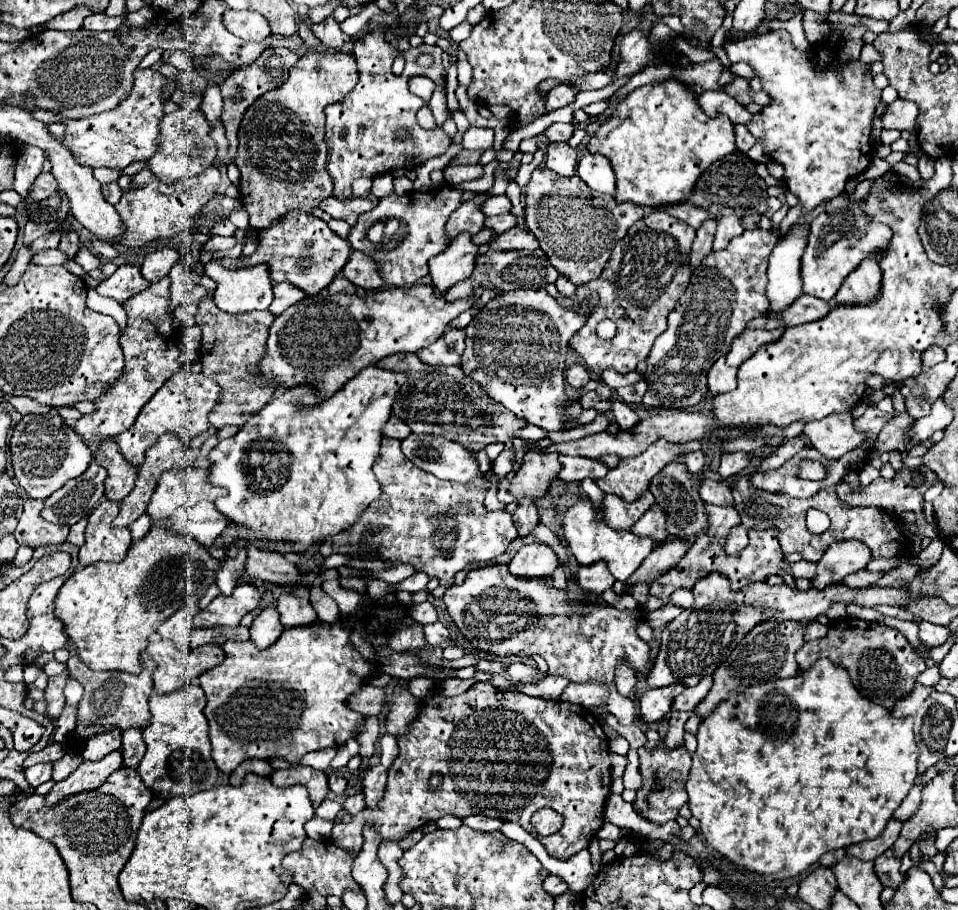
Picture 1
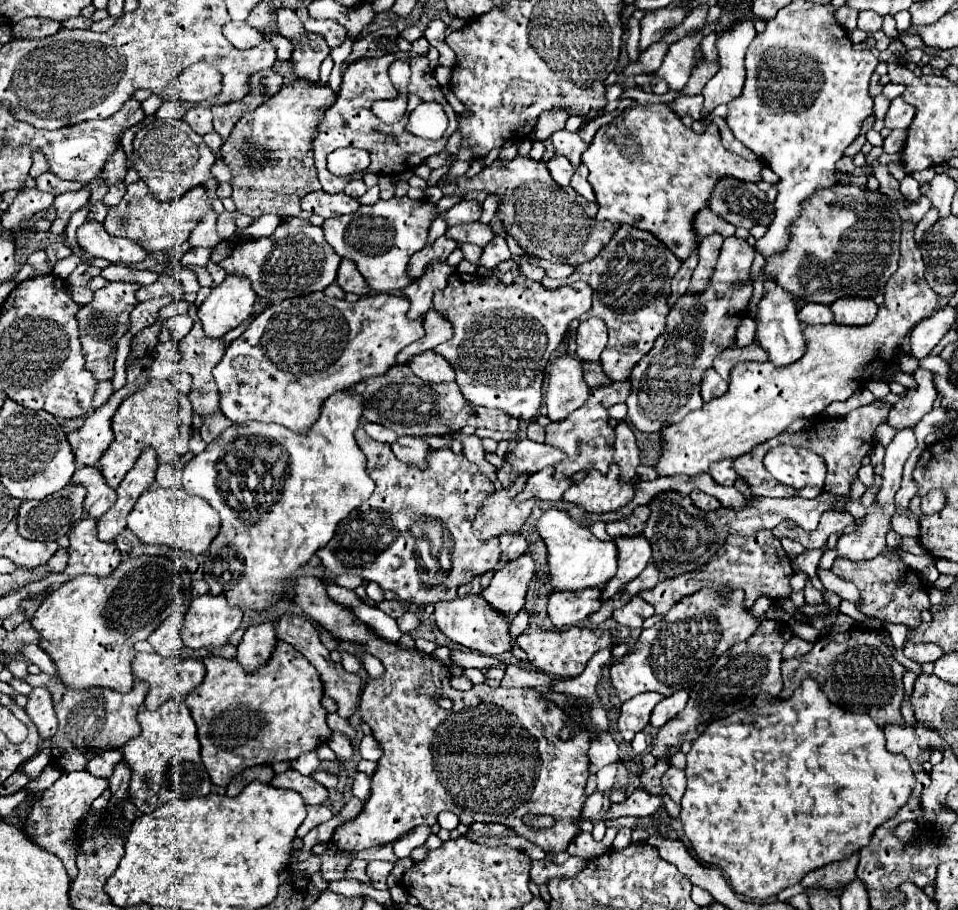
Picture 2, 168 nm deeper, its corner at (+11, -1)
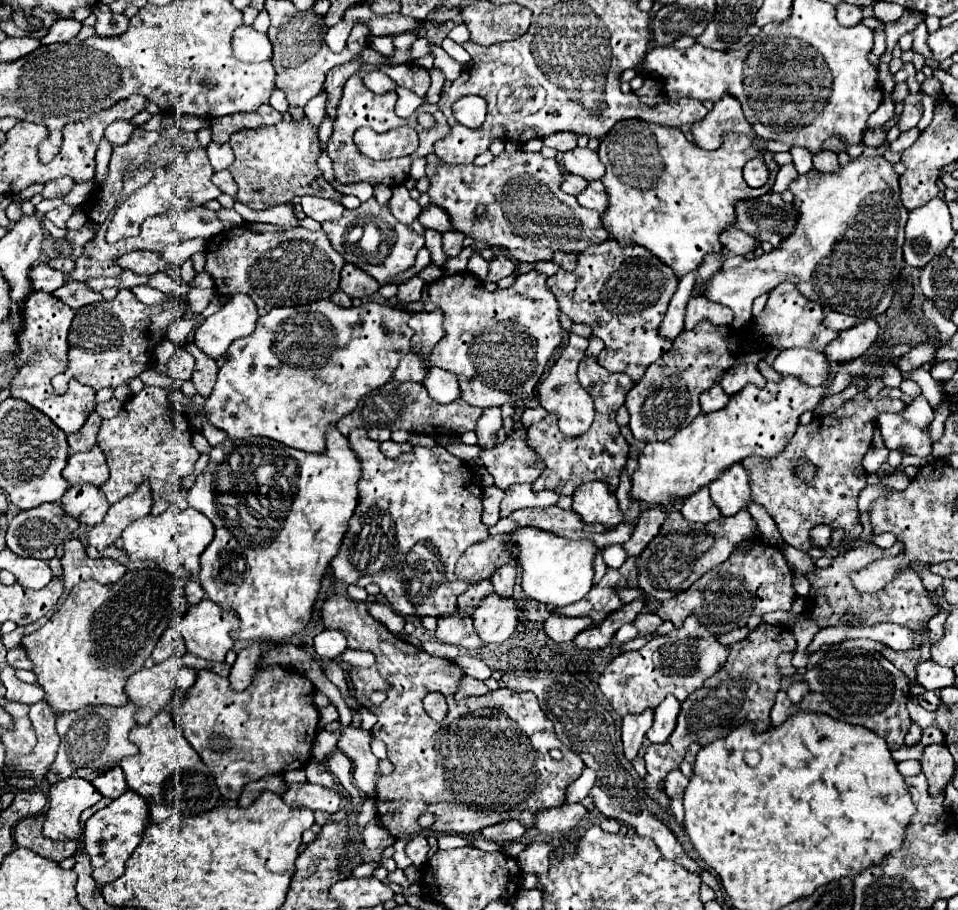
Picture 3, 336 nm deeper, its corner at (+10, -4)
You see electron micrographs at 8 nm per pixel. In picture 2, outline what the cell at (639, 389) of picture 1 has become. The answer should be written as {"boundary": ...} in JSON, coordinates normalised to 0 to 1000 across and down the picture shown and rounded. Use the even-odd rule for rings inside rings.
{"boundary":[[[642,419],[632,425],[621,425],[615,430],[613,443],[598,452],[598,456],[586,465],[573,465],[569,469],[569,487],[577,489],[579,493],[590,498],[590,507],[579,513],[579,524],[598,524],[604,518],[623,515],[627,522],[634,520],[636,511],[640,509],[642,476],[637,469],[634,449],[642,443],[650,443],[657,436],[659,421],[657,419]]]}

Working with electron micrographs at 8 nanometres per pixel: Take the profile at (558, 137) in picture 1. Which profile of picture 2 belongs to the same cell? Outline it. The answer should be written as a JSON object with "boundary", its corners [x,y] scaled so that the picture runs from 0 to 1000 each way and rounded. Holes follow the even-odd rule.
{"boundary":[[[592,142],[577,146],[575,157],[579,162],[579,170],[588,170],[594,175],[598,184],[606,181],[606,168],[613,164],[613,157],[606,155],[604,146],[596,146]]]}

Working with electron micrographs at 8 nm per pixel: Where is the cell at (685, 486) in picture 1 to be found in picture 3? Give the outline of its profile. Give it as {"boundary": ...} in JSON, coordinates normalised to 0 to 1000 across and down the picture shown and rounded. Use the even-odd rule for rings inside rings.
{"boundary":[[[775,558],[766,567],[756,567],[754,571],[745,571],[741,576],[718,574],[708,560],[699,560],[689,585],[668,609],[666,644],[685,659],[697,659],[704,653],[720,646],[739,626],[760,615],[760,611],[772,600],[772,596],[789,589],[789,585],[791,576],[779,558]]]}

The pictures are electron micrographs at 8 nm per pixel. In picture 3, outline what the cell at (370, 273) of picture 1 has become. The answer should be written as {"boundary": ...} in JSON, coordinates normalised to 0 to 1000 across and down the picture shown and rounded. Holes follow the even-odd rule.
{"boundary":[[[359,290],[357,305],[355,305],[355,319],[361,321],[367,327],[382,327],[390,321],[395,321],[397,312],[388,308],[382,299],[378,299],[370,290]]]}

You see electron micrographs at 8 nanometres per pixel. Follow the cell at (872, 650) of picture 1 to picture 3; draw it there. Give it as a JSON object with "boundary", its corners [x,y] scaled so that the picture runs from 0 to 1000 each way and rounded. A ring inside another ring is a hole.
{"boundary":[[[873,712],[860,716],[858,725],[843,738],[816,745],[816,756],[806,778],[806,798],[816,796],[833,780],[860,782],[873,791],[881,791],[885,796],[898,796],[914,804],[927,815],[929,824],[937,824],[944,820],[944,809],[948,807],[952,793],[946,780],[948,765],[950,765],[948,745],[929,725],[925,725],[921,716],[908,716],[900,712],[887,712],[887,714]],[[829,749],[839,749],[846,756],[843,763],[833,774],[827,774],[820,763],[823,754]]]}

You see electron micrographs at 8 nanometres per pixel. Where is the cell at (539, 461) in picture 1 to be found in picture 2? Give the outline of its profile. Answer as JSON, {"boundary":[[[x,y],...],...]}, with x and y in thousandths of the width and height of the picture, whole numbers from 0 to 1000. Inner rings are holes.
{"boundary":[[[540,524],[535,535],[517,540],[504,551],[498,568],[494,570],[494,586],[500,595],[508,595],[513,590],[521,590],[527,586],[544,586],[544,579],[548,570],[554,566],[554,559],[561,551],[538,551],[538,544],[544,535],[548,535],[548,529],[550,524]]]}

